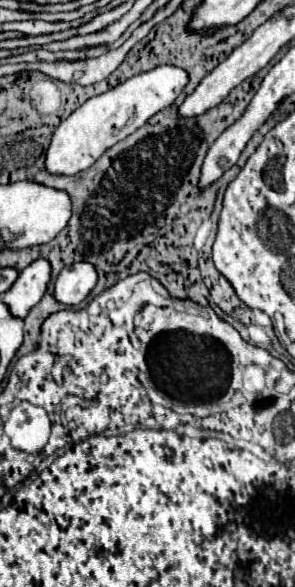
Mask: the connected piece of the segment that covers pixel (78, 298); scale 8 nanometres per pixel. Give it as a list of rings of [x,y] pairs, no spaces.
[[[73,263],[71,267],[63,267],[55,281],[55,297],[59,303],[77,305],[81,303],[91,289],[97,285],[97,271],[91,263]]]

